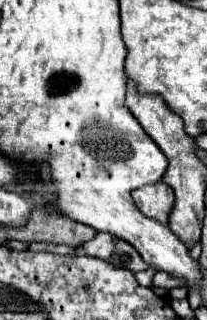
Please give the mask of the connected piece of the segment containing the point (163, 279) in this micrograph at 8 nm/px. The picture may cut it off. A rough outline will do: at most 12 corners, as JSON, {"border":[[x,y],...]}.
{"border":[[159,271],[152,284],[160,288],[182,287],[184,282],[179,278]]}

